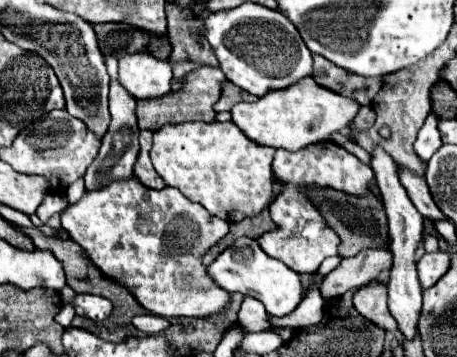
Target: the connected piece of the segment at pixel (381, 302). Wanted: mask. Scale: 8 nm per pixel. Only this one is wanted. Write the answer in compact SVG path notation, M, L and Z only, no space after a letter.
M370 281L366 287L360 287L352 297L354 309L368 321L372 321L376 327L384 331L398 331L398 323L394 323L394 317L388 311L386 305L386 285L378 281Z

